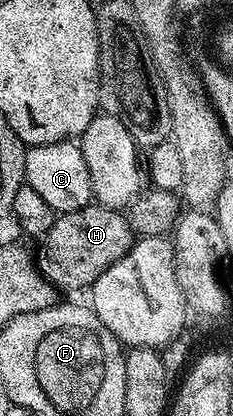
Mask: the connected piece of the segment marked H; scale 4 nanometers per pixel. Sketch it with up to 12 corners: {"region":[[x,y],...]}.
{"region":[[122,210],[59,214],[38,270],[56,288],[93,286],[136,241]]}

